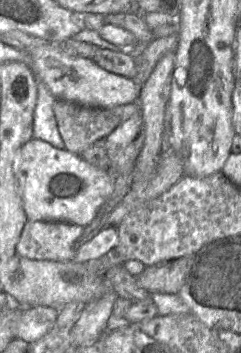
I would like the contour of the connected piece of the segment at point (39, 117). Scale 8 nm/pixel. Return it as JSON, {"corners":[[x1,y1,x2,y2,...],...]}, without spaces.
{"corners":[[37,80,37,101,33,114,32,136,34,139,49,143,56,149,65,149,53,112,55,101,56,98,46,85]]}

